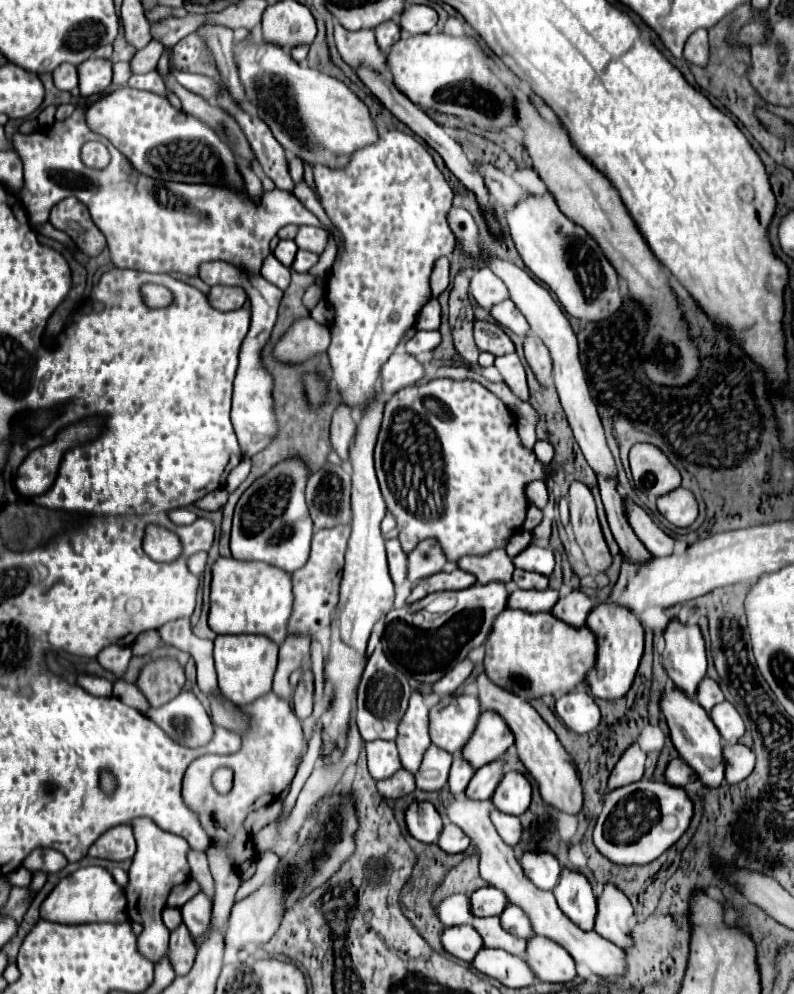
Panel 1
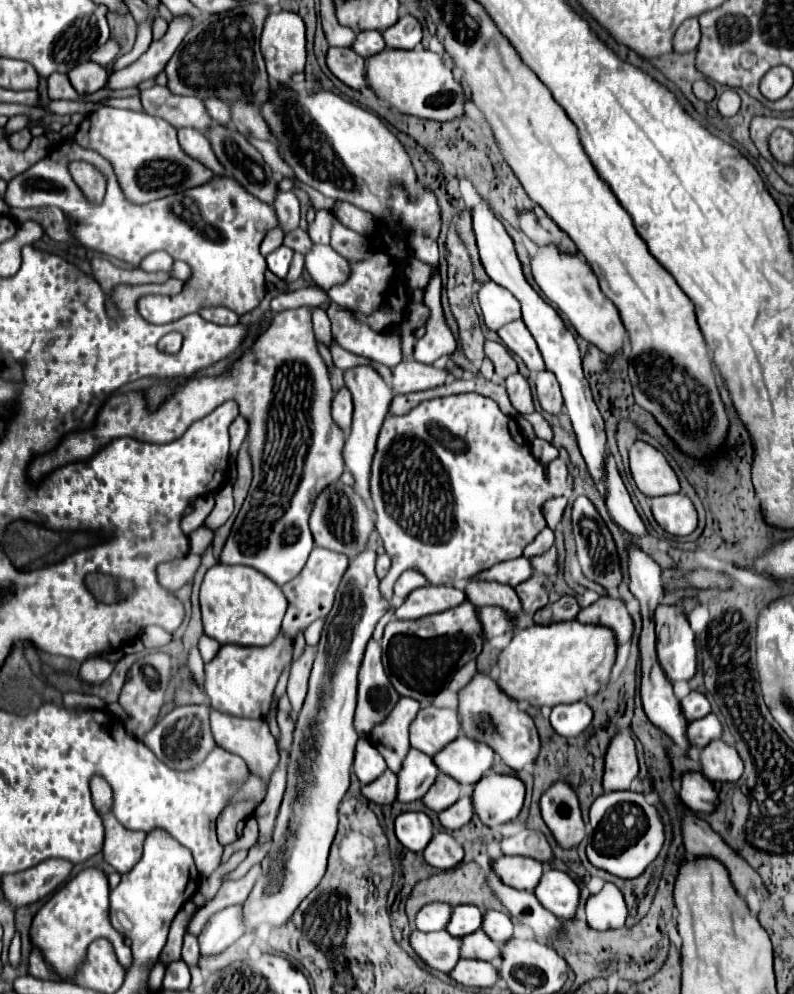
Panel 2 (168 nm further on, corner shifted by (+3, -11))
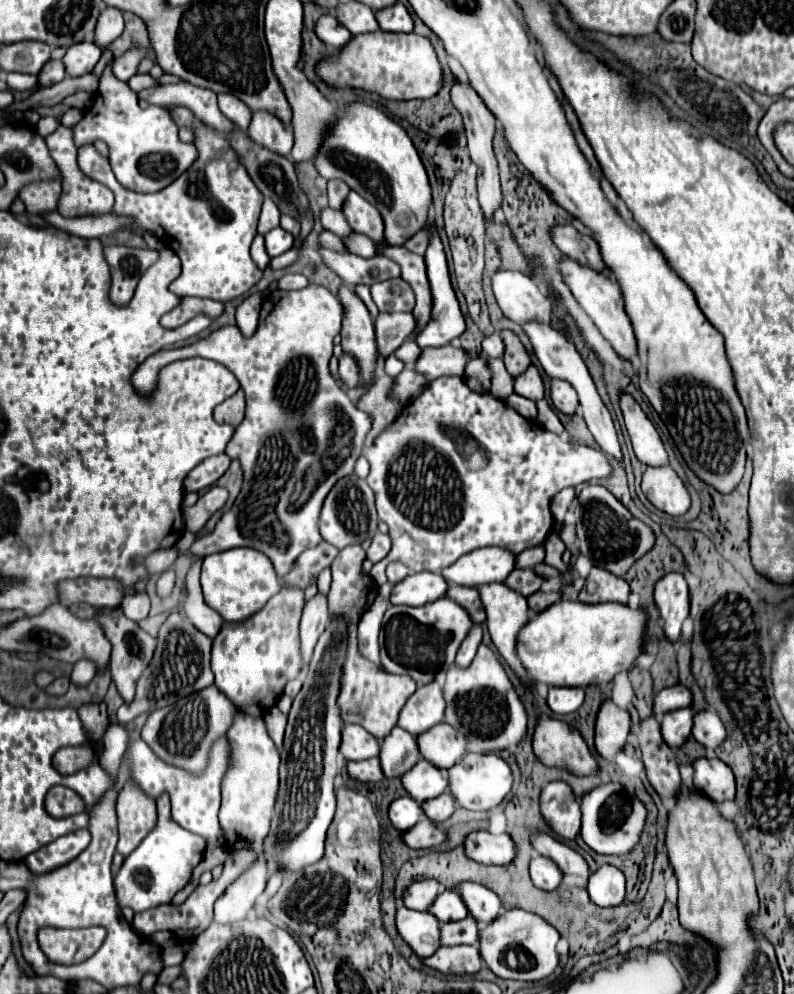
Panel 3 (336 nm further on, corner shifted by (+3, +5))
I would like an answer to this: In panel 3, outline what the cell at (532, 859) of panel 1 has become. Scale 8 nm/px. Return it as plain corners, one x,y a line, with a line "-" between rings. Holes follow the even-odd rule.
487,830
471,832
465,838
465,852
479,864
509,864
515,856
515,844
507,834
491,834

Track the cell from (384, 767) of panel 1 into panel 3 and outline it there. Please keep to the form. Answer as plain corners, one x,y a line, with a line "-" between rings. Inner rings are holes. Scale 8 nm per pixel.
343,724
339,752
347,760
367,760
379,754
379,742
359,724

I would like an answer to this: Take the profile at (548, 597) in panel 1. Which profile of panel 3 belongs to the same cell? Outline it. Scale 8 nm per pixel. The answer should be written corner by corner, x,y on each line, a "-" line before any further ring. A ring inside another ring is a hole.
449,586
447,596
453,598
453,600
457,600
457,604
461,604
461,606
469,612
469,616
473,616
473,622
475,622
475,624
483,624
483,622
485,622
485,610
483,610
479,592
477,592
475,588

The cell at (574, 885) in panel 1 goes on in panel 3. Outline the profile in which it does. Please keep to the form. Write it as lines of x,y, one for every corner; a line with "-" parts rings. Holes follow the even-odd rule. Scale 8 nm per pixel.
535,856
531,858
531,864
529,864
529,874
531,874
531,880
537,888
541,890
555,890
563,878
561,870
555,866
553,860
545,858
545,856

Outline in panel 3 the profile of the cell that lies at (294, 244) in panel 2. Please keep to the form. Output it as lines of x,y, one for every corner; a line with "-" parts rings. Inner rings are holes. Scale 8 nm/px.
321,232
321,236
319,236
319,240
321,240
321,244
325,246
325,248
337,248
337,252
347,252
347,248
345,248
345,244
341,242
341,238
339,236
335,236
333,232

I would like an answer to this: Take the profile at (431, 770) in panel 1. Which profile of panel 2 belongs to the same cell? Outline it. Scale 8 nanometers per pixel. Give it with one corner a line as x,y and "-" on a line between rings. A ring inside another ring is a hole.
415,748
409,750
399,776
399,792
397,800
421,800
425,792
435,784
439,774
439,768
433,764
431,756
425,756
423,752
417,752

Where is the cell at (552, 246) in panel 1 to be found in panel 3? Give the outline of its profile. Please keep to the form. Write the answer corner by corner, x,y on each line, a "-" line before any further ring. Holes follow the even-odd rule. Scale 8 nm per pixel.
571,258
561,260
561,272
563,272
565,284
569,286
571,294
579,302
579,306
595,322
595,326
599,328
603,338
613,346
613,350
625,360
635,360
635,356
637,356
637,340
635,340
635,334
633,334
631,320
629,320
629,316
627,316
627,312
623,308
625,302
623,302
619,284
615,280
609,280
607,276
591,270
591,268
585,268
585,266
577,264

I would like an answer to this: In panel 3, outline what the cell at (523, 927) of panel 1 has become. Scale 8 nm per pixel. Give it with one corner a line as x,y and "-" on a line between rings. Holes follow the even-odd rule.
461,882
457,886
457,892
461,900
465,900
465,906
469,908
469,916
473,916
481,926
493,922
497,914
503,910
501,900
497,894
483,884
473,884
473,882

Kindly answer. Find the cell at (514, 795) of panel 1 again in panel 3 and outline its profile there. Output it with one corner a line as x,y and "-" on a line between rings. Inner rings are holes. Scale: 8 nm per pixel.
465,754
453,768
447,770
449,792
455,802
465,810
491,810
509,794
513,786
513,774
507,762
497,754

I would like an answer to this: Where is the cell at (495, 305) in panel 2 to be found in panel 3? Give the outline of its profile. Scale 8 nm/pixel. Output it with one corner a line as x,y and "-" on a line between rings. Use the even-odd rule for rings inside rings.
499,270
493,276
493,292
499,308
509,320
517,324
523,324
525,320
537,320
543,324
551,322
551,298
547,292
541,292
539,284
531,276

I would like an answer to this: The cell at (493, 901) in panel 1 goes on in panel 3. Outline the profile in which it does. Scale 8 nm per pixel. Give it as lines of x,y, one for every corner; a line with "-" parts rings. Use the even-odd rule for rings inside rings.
443,890
437,900
433,900
429,914
437,916
441,922
453,922
453,920
463,920
469,916
461,896
455,890

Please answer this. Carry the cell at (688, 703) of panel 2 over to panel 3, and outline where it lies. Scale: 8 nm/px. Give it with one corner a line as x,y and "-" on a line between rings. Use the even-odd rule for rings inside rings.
671,686
671,688
663,688
653,702
653,714
655,718
661,718
665,712
669,710
679,710
679,708
687,708
691,704
691,692
683,686

